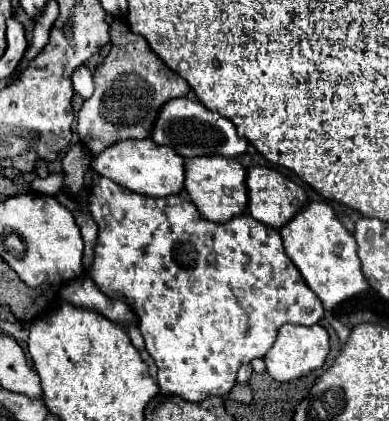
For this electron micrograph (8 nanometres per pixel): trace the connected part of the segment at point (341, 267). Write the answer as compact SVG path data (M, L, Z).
M307 203L285 227L279 229L287 257L301 271L305 283L323 301L325 309L333 309L345 299L369 289L369 281L361 271L357 257L355 237L341 225L333 209L327 203Z

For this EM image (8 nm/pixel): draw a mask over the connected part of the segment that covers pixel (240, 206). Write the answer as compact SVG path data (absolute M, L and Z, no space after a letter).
M219 155L195 157L185 161L185 167L187 167L185 189L203 217L215 223L225 223L247 211L247 185L245 185L247 171L237 159L223 159Z

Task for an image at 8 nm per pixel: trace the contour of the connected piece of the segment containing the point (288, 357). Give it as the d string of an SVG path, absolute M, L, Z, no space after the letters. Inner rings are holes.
M283 325L273 347L265 353L263 361L267 367L267 373L275 381L291 381L303 375L309 375L313 369L321 367L325 363L325 357L329 353L329 335L321 325Z

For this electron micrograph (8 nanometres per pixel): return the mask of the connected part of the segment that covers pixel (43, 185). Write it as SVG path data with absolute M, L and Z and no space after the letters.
M49 175L45 179L37 177L29 183L29 187L37 193L47 193L47 195L57 195L61 191L61 185L63 185L63 175Z

